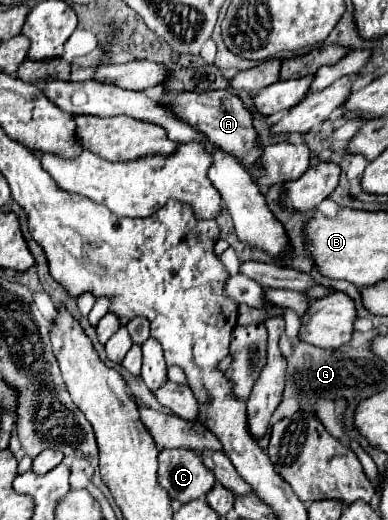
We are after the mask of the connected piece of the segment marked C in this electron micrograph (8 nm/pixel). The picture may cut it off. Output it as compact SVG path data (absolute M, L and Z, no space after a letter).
M163 449L159 453L159 483L171 499L189 503L205 497L215 485L215 475L193 449Z

